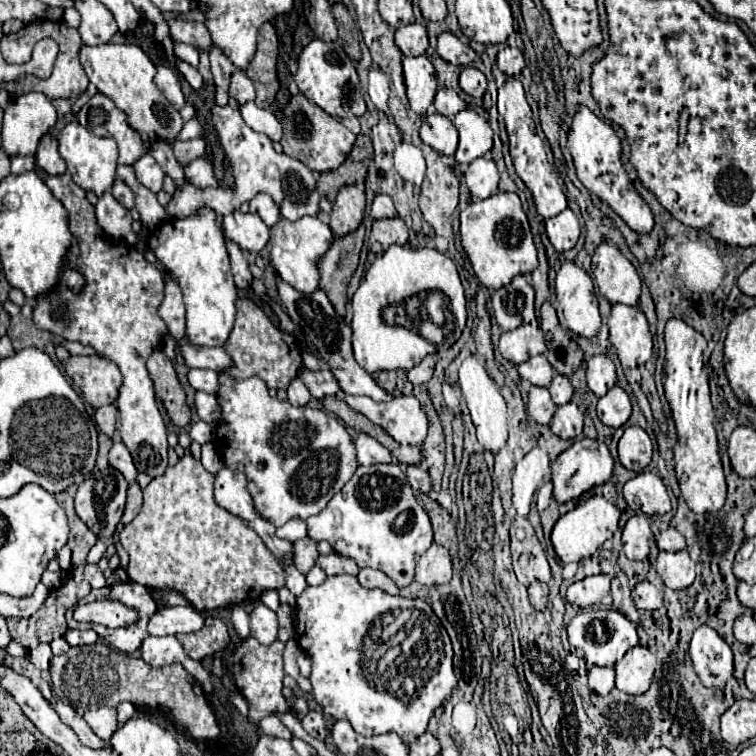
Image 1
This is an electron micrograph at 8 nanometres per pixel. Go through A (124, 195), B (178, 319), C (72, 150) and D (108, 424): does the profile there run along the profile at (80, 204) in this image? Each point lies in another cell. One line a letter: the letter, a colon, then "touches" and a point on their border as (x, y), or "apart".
A: apart
B: touches (160, 305)
C: touches (75, 182)
D: touches (117, 411)

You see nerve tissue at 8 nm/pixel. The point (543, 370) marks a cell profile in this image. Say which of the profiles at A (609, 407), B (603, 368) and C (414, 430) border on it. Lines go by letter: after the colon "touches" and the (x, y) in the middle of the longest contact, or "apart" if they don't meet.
A: apart
B: apart
C: apart

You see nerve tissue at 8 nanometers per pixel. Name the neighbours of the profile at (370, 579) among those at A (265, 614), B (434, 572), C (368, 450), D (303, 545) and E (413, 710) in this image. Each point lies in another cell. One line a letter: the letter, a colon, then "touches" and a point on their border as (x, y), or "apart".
A: apart
B: apart
C: apart
D: apart
E: touches (374, 588)

